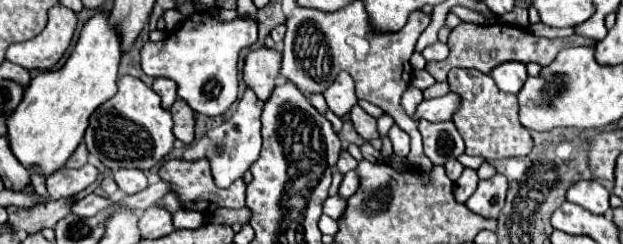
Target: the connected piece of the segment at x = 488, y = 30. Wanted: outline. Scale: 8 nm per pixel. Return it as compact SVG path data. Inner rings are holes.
M459 24L449 34L449 42L447 42L449 56L447 56L447 60L427 62L425 70L437 82L443 82L443 80L447 80L447 74L449 74L451 68L475 68L475 70L487 74L495 66L499 66L499 64L503 64L507 60L517 60L517 62L523 62L523 64L537 62L539 66L547 66L549 62L553 62L553 58L557 56L557 52L561 52L563 48L583 46L583 44L595 44L595 40L581 38L581 36L569 36L569 38L553 38L553 40L549 40L549 38L533 36L525 28L515 28L515 26L507 26L507 24L485 24L485 26Z

